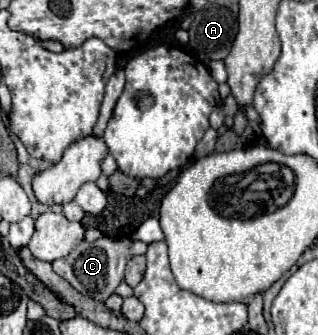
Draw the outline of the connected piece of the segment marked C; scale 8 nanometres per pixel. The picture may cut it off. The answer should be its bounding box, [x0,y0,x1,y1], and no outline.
[52,236,148,302]

